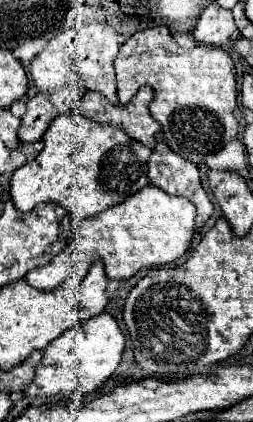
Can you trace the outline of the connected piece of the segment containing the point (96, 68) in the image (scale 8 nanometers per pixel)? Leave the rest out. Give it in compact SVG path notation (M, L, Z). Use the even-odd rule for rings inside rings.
M85 22L75 24L61 34L53 36L45 50L33 58L29 72L35 82L35 86L41 92L47 92L49 88L61 88L61 86L79 86L87 90L97 90L107 96L111 104L117 104L117 78L113 70L113 60L119 50L119 34L101 22Z

